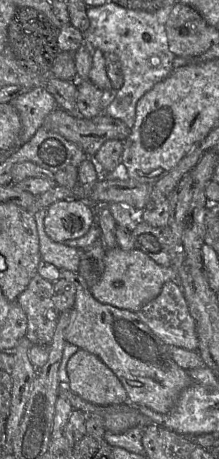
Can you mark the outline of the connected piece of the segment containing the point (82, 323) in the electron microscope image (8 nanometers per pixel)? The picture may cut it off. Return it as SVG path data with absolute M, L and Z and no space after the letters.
M61 272L62 278L72 282L76 288L75 316L66 330L66 342L100 358L121 381L128 402L160 414L170 412L180 393L190 385L191 379L188 371L172 359L169 346L136 313L97 301L79 272Z

